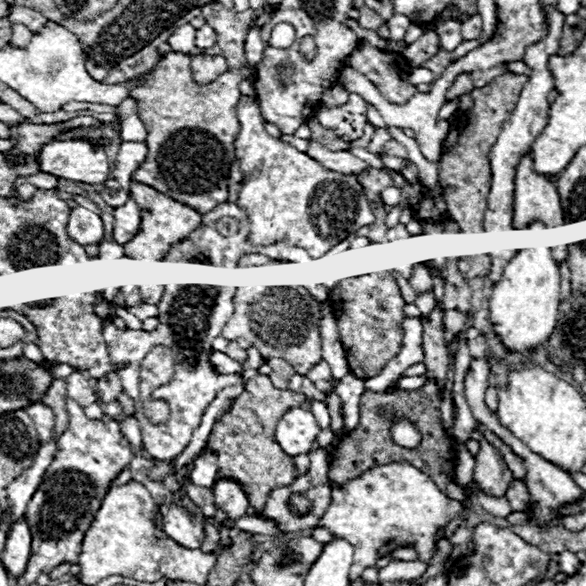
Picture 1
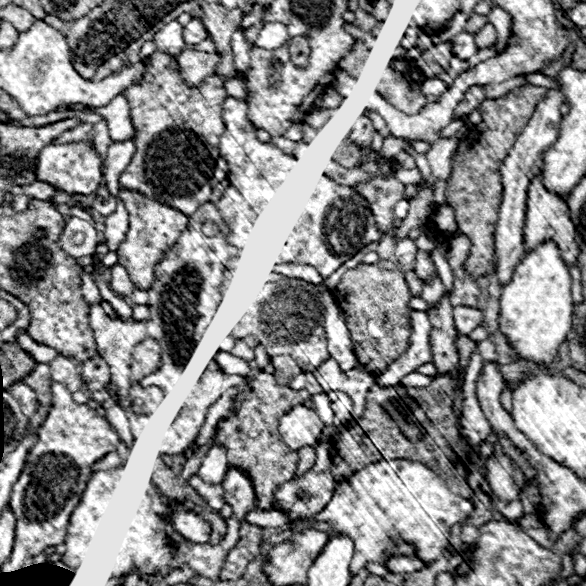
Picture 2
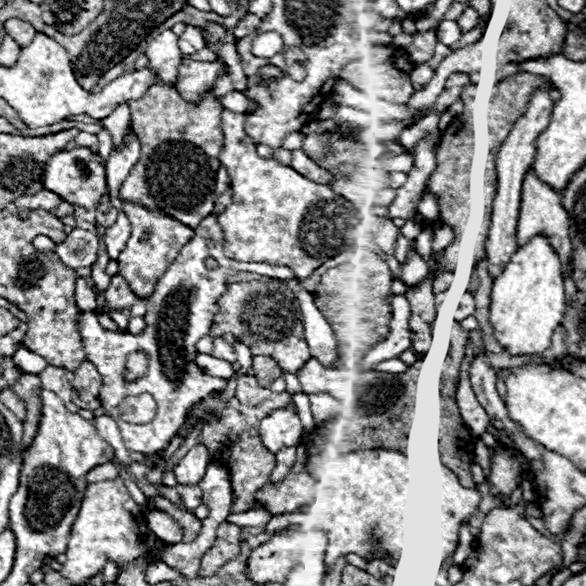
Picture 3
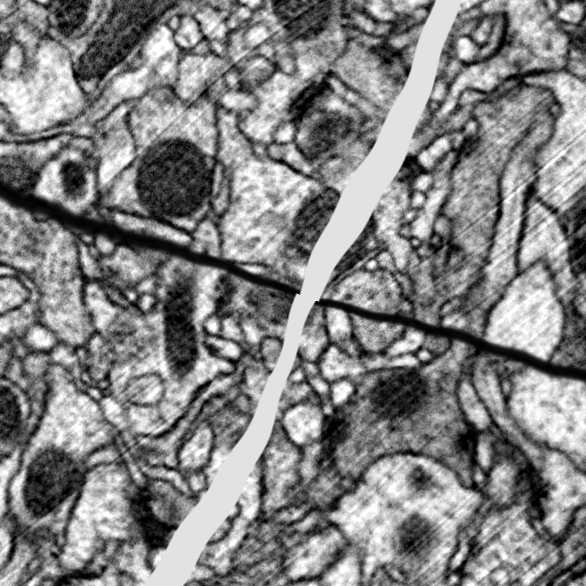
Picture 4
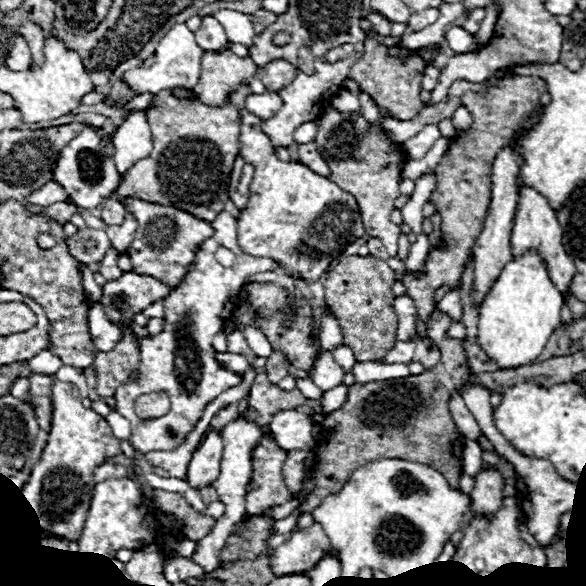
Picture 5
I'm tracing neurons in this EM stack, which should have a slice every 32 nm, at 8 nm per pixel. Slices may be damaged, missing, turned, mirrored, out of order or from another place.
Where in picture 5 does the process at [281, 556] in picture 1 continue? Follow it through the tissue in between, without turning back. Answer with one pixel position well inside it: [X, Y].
[305, 548]

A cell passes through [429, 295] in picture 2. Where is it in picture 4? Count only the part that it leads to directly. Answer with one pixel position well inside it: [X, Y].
[424, 284]

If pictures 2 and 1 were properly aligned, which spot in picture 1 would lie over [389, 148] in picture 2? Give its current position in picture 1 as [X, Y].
[381, 135]

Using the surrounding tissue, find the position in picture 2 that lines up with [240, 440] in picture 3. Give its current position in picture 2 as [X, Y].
[260, 439]

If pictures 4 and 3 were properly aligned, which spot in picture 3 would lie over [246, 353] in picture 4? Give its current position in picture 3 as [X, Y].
[238, 370]

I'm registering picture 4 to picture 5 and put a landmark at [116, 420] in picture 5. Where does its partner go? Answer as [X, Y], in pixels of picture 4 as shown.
[107, 404]

